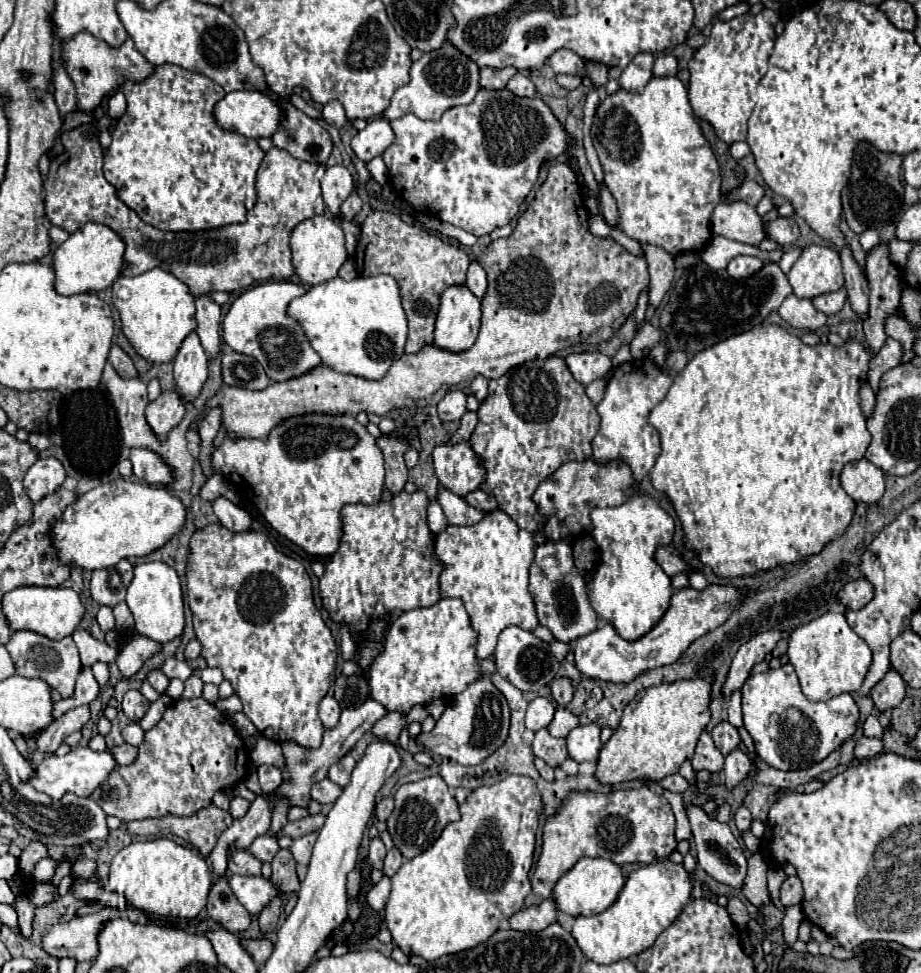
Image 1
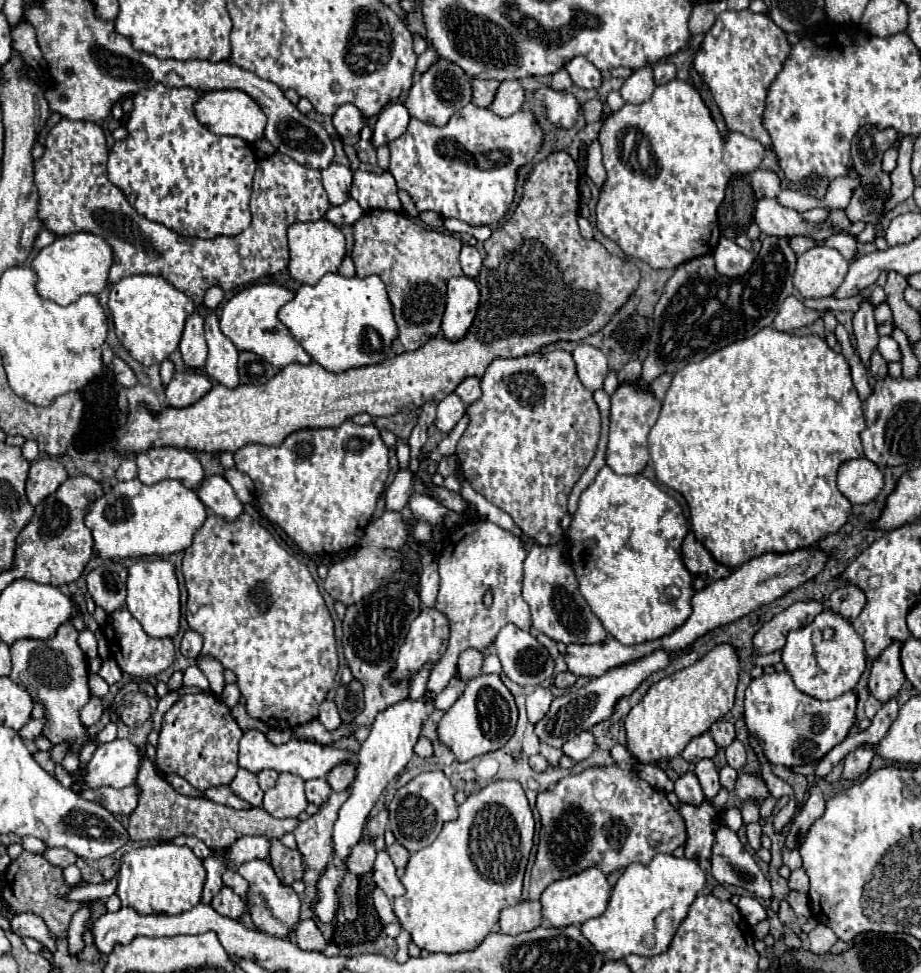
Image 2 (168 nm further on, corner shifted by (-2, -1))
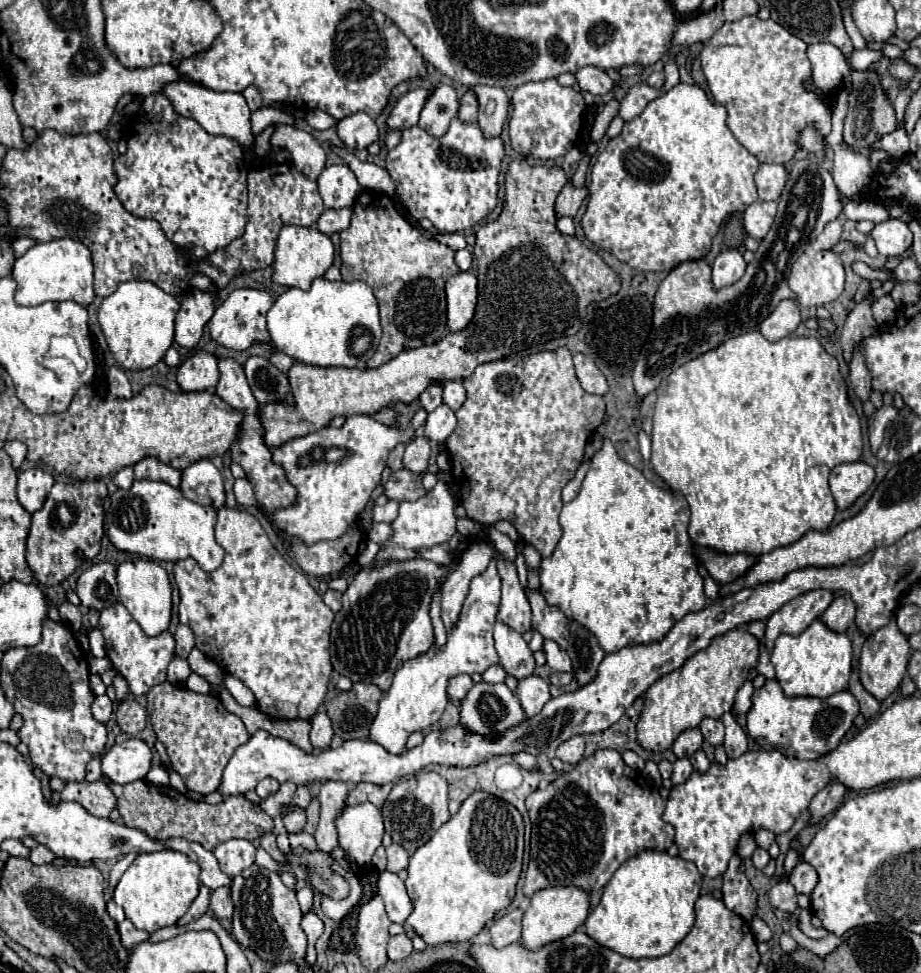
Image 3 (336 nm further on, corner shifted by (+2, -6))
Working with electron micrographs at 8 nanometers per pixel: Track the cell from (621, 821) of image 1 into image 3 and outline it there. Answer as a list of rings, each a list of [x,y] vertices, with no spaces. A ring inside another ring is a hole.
[[[597,750],[593,756],[583,758],[577,764],[575,770],[561,774],[545,790],[535,790],[533,794],[529,794],[527,812],[529,812],[529,818],[531,818],[531,824],[533,824],[533,828],[531,828],[531,860],[529,860],[529,868],[527,868],[527,874],[525,874],[525,884],[523,884],[523,894],[527,898],[531,898],[537,890],[543,890],[543,888],[549,888],[549,886],[571,886],[573,884],[573,886],[583,888],[585,892],[599,890],[611,880],[611,876],[615,874],[617,866],[621,866],[621,862],[625,862],[625,860],[629,860],[629,858],[633,858],[633,856],[637,856],[639,852],[645,852],[645,850],[665,852],[665,850],[669,850],[669,846],[673,844],[673,838],[675,838],[675,828],[663,820],[665,800],[661,798],[659,790],[645,776],[641,776],[639,772],[631,770],[629,766],[625,766],[625,762],[621,760],[621,754],[615,752],[615,750]]]

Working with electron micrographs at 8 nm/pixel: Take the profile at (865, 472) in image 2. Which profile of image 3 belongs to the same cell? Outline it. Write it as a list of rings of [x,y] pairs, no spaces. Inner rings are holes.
[[[865,462],[839,464],[831,470],[829,486],[831,494],[841,510],[849,508],[861,494],[869,490],[875,480],[875,470]]]

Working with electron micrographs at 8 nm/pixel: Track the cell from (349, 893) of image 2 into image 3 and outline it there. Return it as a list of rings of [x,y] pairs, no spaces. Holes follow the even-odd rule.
[[[311,852],[311,854],[303,854],[301,858],[297,858],[297,862],[305,864],[309,868],[309,882],[317,890],[321,890],[325,896],[329,896],[333,900],[343,900],[349,896],[349,884],[345,882],[345,878],[331,872],[330,854]]]

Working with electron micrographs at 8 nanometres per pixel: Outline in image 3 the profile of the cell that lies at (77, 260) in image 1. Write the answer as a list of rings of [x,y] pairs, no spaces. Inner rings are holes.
[[[73,238],[41,242],[27,250],[21,258],[15,260],[11,276],[17,282],[17,304],[37,306],[49,300],[73,300],[83,306],[89,306],[95,298],[93,292],[93,256],[91,250]]]

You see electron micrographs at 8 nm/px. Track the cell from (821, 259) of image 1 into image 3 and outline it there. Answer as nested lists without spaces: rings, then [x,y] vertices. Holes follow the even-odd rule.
[[[829,250],[817,252],[813,256],[801,254],[793,264],[793,270],[789,276],[789,288],[797,294],[797,300],[801,306],[823,306],[837,300],[843,292],[843,284],[845,284],[845,272],[843,272],[841,258]]]

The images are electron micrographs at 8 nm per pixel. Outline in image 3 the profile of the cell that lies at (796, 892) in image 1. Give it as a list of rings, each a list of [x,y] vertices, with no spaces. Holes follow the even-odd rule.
[[[799,862],[789,876],[789,882],[795,886],[799,894],[811,894],[811,890],[817,884],[817,872],[809,864]]]

